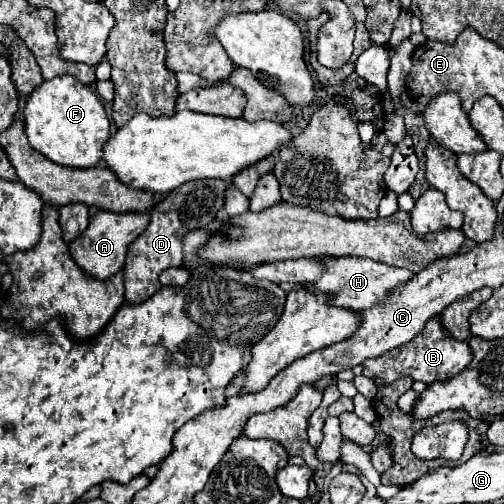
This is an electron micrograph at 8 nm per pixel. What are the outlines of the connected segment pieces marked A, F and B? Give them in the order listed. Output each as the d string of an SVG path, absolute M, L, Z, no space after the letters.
M100 210L96 216L90 218L88 228L76 238L72 240L70 246L70 254L74 258L74 262L92 278L104 280L108 276L114 276L116 272L122 270L124 260L126 260L126 252L128 246L144 232L144 228L148 226L150 214L148 212L106 212Z
M56 76L32 92L24 108L26 136L38 152L56 164L70 168L92 168L102 162L104 144L110 136L110 118L102 100L74 76Z
M440 314L430 318L426 322L426 326L422 328L420 334L416 334L408 344L400 346L400 348L394 348L378 358L370 358L366 360L362 366L364 366L364 376L372 378L376 382L376 386L384 386L384 384L390 384L398 378L404 378L404 376L410 376L414 380L420 380L424 384L432 384L432 382L438 382L438 380L446 380L446 378L452 378L456 376L458 372L462 372L472 360L472 350L468 346L468 342L458 342L456 338L448 336L446 328L442 326L442 320L440 320Z

